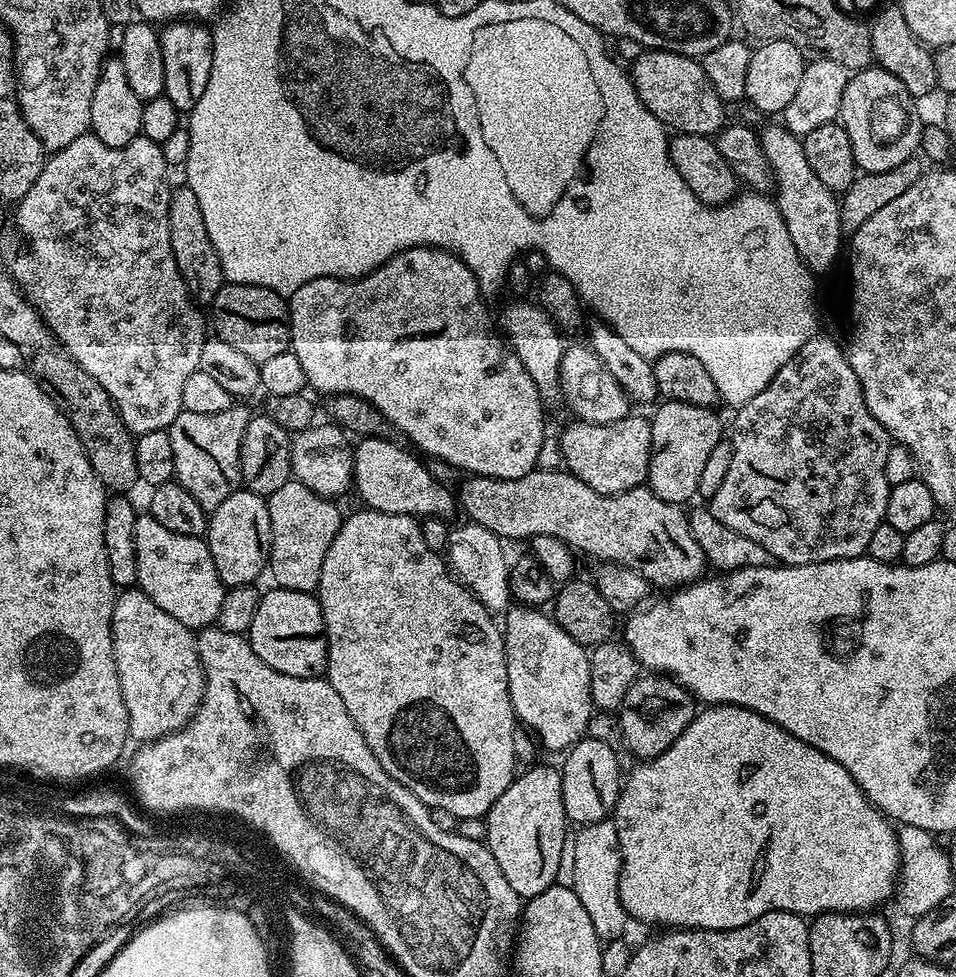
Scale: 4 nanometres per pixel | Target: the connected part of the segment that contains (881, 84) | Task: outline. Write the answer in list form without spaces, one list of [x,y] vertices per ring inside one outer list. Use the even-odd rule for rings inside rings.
[[[879,65],[861,68],[849,77],[838,120],[850,137],[859,171],[886,172],[919,151],[924,118],[916,113],[915,104],[906,86]]]

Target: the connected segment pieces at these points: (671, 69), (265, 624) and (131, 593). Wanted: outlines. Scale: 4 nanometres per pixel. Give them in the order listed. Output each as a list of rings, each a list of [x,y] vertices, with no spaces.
[[[644,50],[637,60],[631,62],[630,75],[636,93],[643,98],[650,114],[657,116],[665,128],[680,134],[712,138],[725,127],[726,101],[718,98],[718,90],[710,86],[710,78],[706,78],[699,59],[677,52]]]
[[[273,587],[272,592],[264,592],[258,602],[258,610],[254,610],[254,622],[246,633],[252,643],[254,654],[266,662],[266,666],[274,666],[282,674],[290,674],[294,678],[320,678],[328,670],[328,637],[324,626],[324,615],[320,609],[320,601],[313,593],[299,592]]]
[[[139,588],[123,589],[116,598],[111,616],[112,649],[119,686],[126,705],[129,737],[137,743],[152,743],[183,728],[192,719],[204,696],[204,672],[197,653],[193,631],[170,616],[160,606],[155,606]]]

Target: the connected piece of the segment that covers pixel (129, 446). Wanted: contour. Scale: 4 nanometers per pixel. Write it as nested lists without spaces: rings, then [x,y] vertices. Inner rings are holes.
[[[47,347],[31,353],[31,375],[44,387],[44,392],[58,405],[62,414],[66,414],[82,442],[94,474],[98,474],[105,489],[112,494],[131,493],[131,488],[140,480],[138,462],[134,462],[136,442],[132,433],[126,430],[120,413],[112,405],[110,394],[106,394],[106,390],[102,390],[102,386],[98,386],[98,382],[94,382],[94,378],[90,378],[90,374],[86,374],[86,370],[82,370],[82,366],[78,366],[67,352],[53,350]]]

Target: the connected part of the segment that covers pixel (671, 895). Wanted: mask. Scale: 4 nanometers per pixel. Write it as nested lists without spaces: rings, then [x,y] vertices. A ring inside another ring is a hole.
[[[713,704],[697,711],[696,717],[662,754],[637,763],[632,773],[622,780],[614,819],[620,843],[620,897],[622,906],[633,921],[664,924],[665,929],[677,926],[699,926],[710,930],[731,930],[746,926],[767,912],[793,912],[815,918],[822,912],[866,912],[875,904],[884,904],[894,896],[900,874],[900,852],[897,829],[893,821],[874,807],[864,791],[850,778],[846,766],[838,766],[834,758],[814,750],[806,742],[794,738],[773,720],[767,720],[749,708],[733,704]]]

